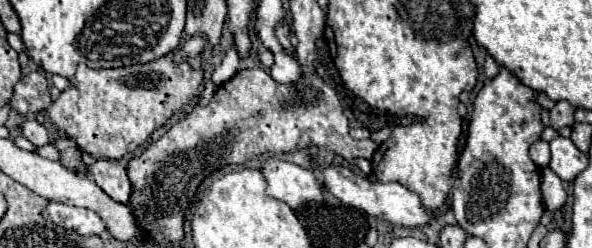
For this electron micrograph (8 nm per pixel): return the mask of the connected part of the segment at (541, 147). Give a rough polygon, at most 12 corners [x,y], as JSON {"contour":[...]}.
{"contour":[[543,139],[529,147],[535,165],[549,165],[549,143]]}

